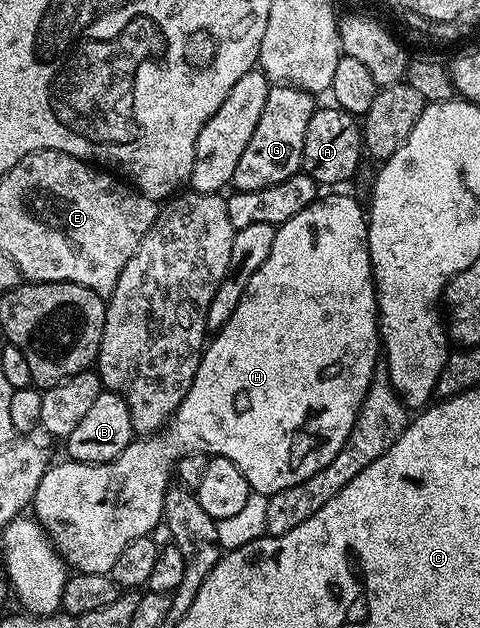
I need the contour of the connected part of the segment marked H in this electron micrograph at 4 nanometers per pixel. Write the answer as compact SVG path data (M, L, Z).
M327 196L314 200L309 206L305 206L305 210L301 210L301 214L293 214L293 218L289 218L289 222L278 225L273 238L273 246L269 249L269 258L265 258L265 262L261 262L261 270L257 270L257 274L253 274L253 278L249 278L249 286L245 286L245 294L241 294L241 302L237 302L237 310L233 310L233 318L229 318L229 322L225 322L225 326L218 329L210 337L209 343L203 349L203 356L199 360L197 366L197 374L193 378L193 386L189 386L189 394L185 394L185 398L181 402L181 406L177 406L177 410L171 415L171 419L167 421L167 427L156 432L154 436L146 438L132 439L129 446L125 446L125 450L121 450L121 454L117 454L117 458L113 458L104 464L86 464L85 462L77 462L70 458L64 459L64 464L52 463L48 467L47 473L43 476L41 486L37 486L37 494L33 501L34 519L38 520L40 526L43 527L47 534L47 539L54 545L56 551L63 557L63 563L68 569L75 572L84 572L85 574L101 574L108 575L113 570L113 565L117 563L117 554L121 554L121 550L125 550L125 546L129 546L129 542L133 542L142 536L150 536L154 527L161 523L163 519L163 499L167 493L169 478L173 474L173 462L178 461L180 456L186 456L188 452L202 452L208 457L220 456L221 458L229 458L229 462L233 462L233 466L237 466L237 470L241 470L241 474L245 474L245 482L249 482L252 492L260 492L263 496L272 496L281 490L289 490L289 486L297 486L297 482L305 482L305 478L313 478L313 474L317 474L325 466L329 466L329 462L333 462L333 458L337 458L337 454L347 444L349 434L355 425L357 414L361 410L363 400L367 396L367 392L371 389L371 381L375 379L377 365L381 360L381 341L379 338L379 307L375 301L375 277L371 271L371 255L369 254L369 242L367 241L367 212L354 200L351 196Z

